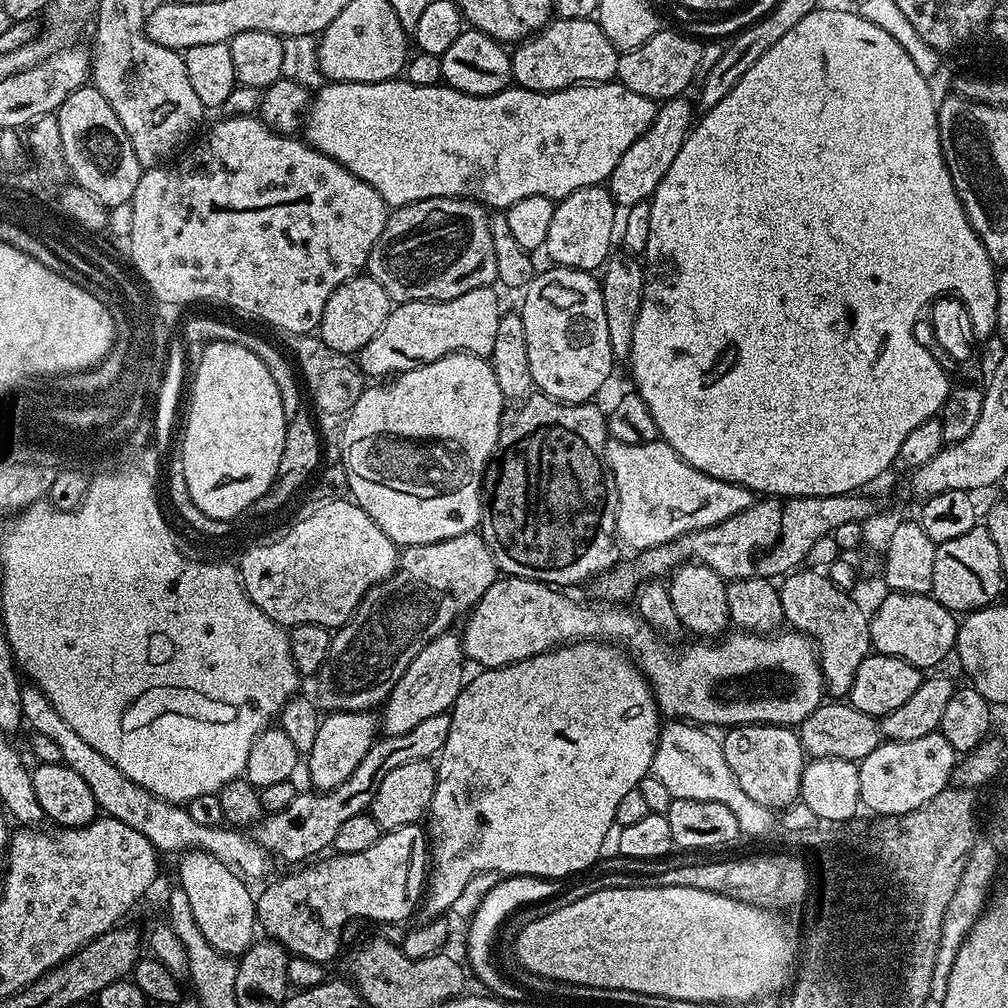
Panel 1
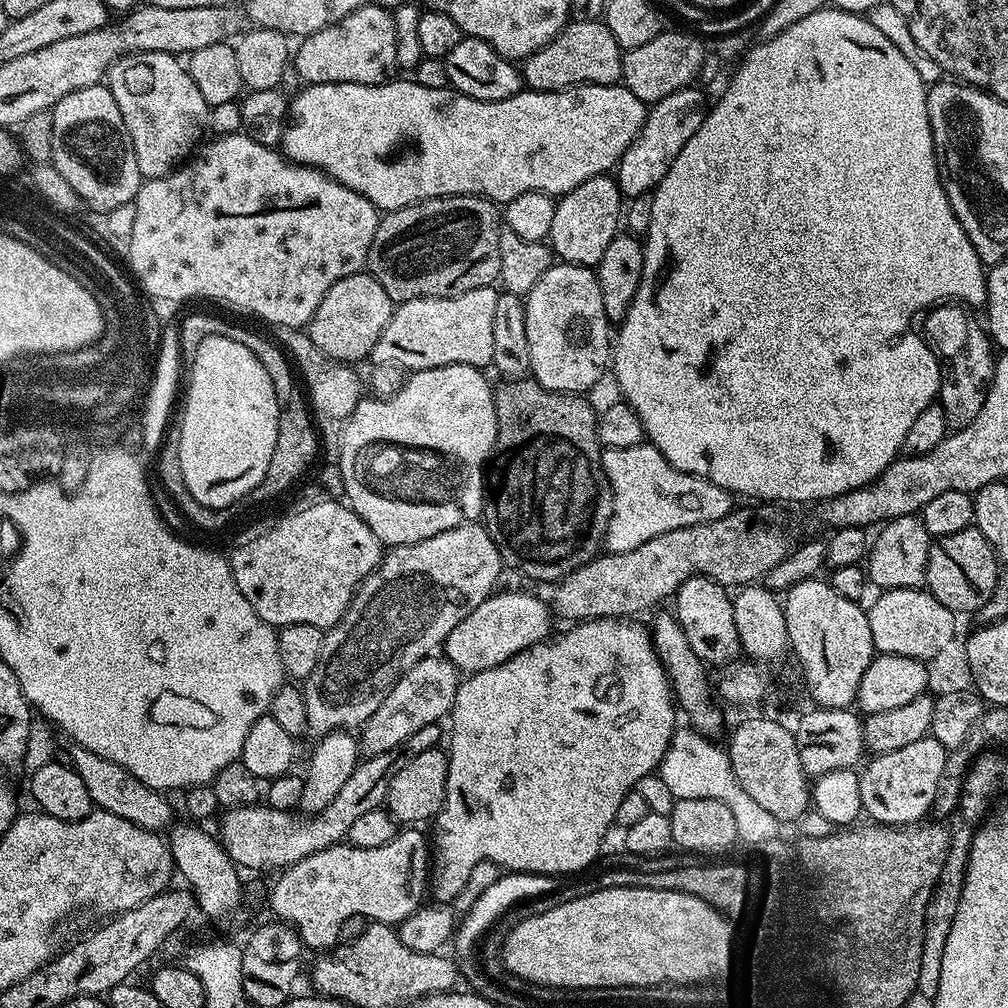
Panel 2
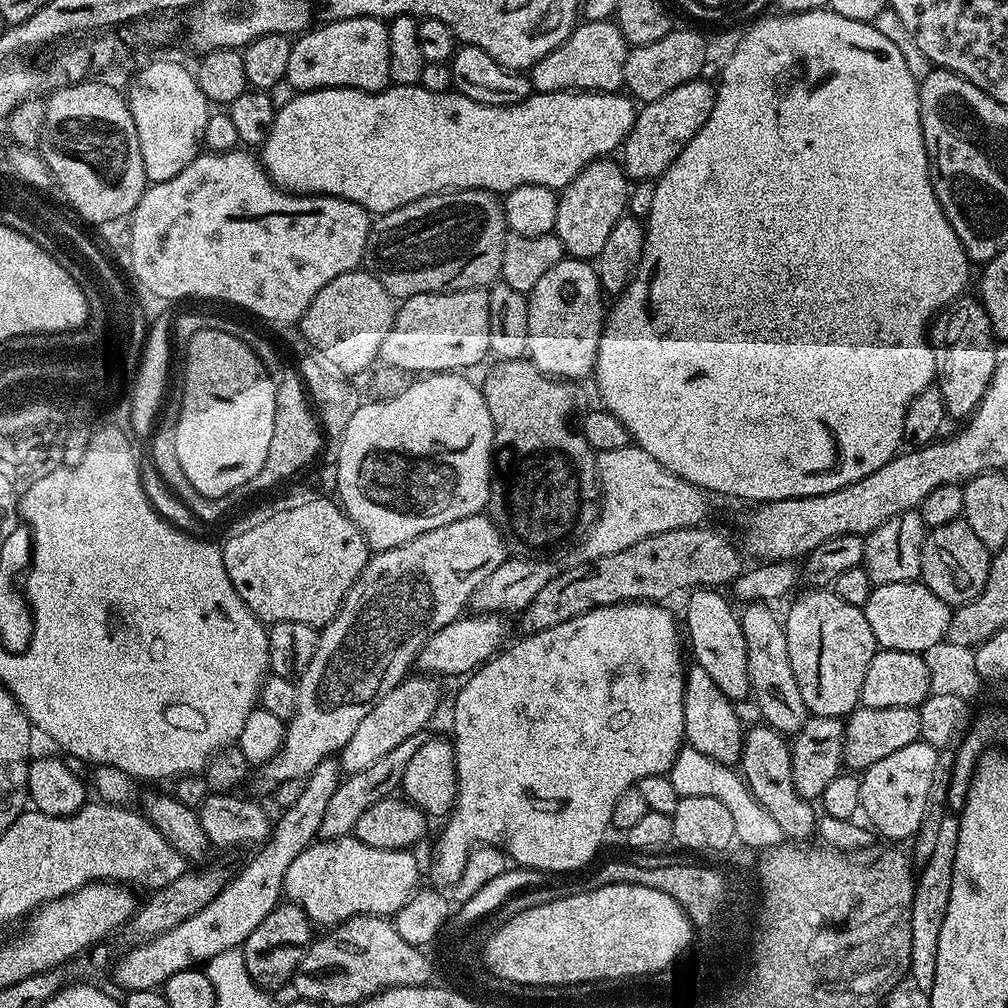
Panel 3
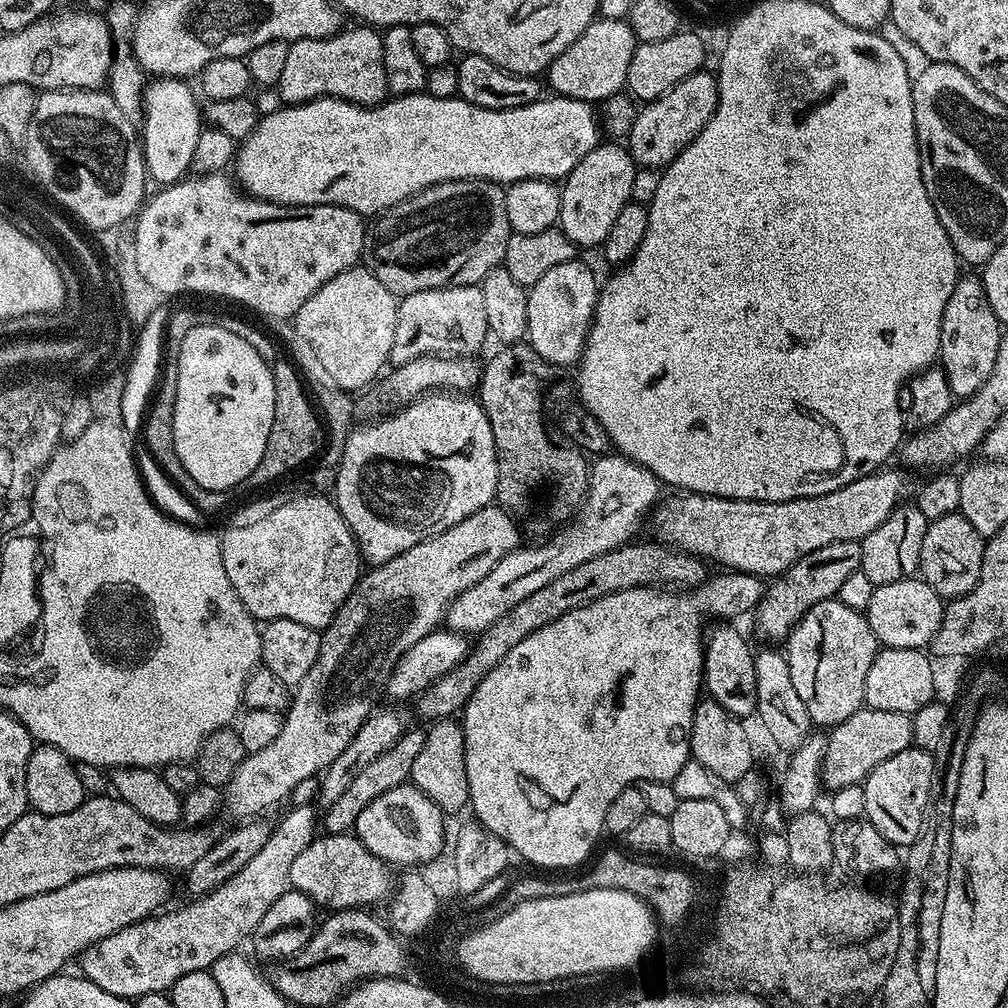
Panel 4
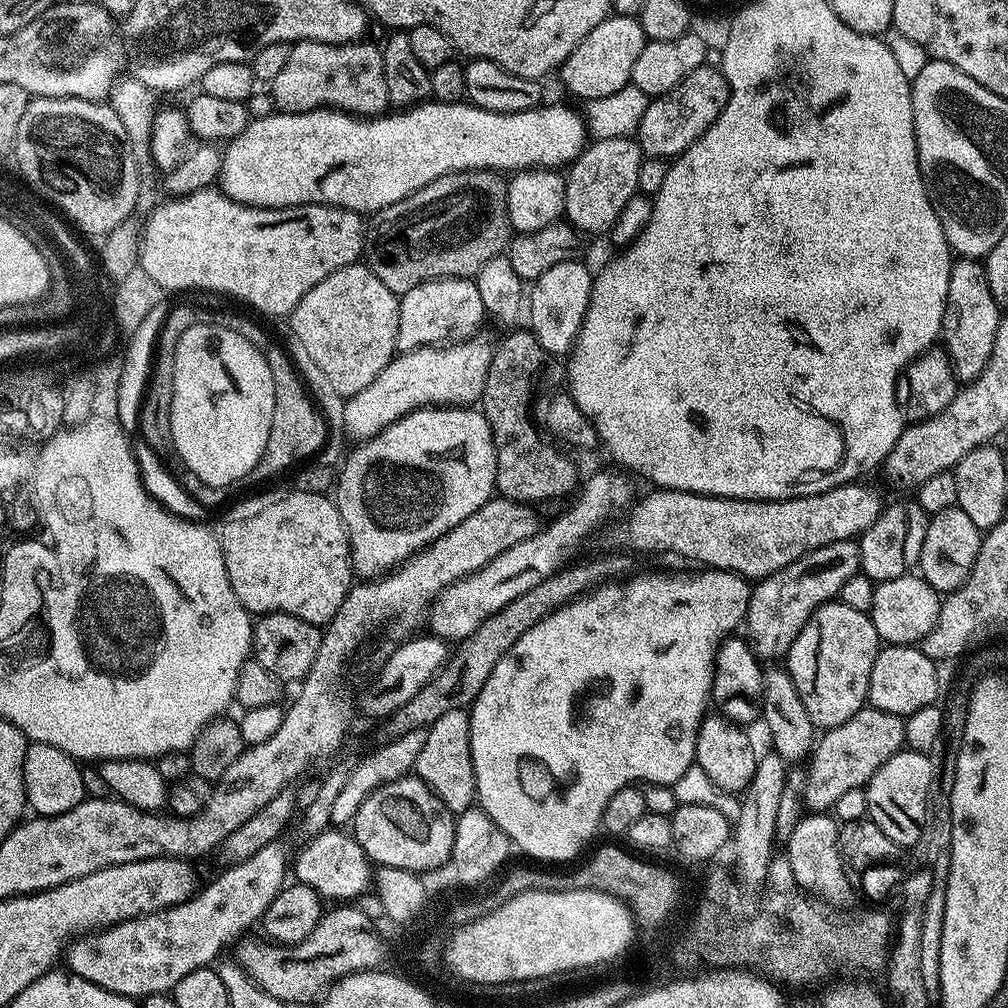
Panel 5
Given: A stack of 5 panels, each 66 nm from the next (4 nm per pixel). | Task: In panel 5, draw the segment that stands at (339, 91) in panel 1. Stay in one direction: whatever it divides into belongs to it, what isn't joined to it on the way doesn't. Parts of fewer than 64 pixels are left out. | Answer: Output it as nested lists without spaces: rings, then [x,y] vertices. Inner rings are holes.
[[[425,102],[409,107],[407,110],[399,111],[396,115],[381,114],[375,118],[355,118],[345,112],[337,112],[331,109],[316,109],[313,112],[281,112],[273,111],[271,116],[258,116],[249,119],[246,130],[238,134],[233,140],[227,141],[222,152],[220,161],[220,175],[218,177],[219,187],[225,196],[231,200],[237,200],[240,204],[249,204],[251,208],[296,208],[299,204],[329,204],[335,208],[345,208],[351,212],[361,214],[379,214],[384,208],[394,206],[394,202],[402,202],[410,194],[414,194],[422,186],[437,180],[439,176],[444,176],[448,172],[467,172],[474,168],[487,168],[489,170],[499,170],[504,174],[515,174],[521,170],[529,168],[550,168],[559,169],[559,164],[563,166],[571,165],[572,161],[584,151],[586,147],[586,137],[583,123],[576,115],[568,110],[564,104],[552,104],[531,108],[525,112],[487,112],[485,108],[477,108],[471,102],[461,102],[458,104],[437,104],[435,102]]]

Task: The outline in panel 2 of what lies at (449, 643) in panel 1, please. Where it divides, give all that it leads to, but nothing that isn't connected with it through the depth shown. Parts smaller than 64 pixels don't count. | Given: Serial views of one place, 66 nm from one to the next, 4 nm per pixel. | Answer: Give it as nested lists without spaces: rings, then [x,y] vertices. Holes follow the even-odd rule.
[[[440,654],[422,658],[382,698],[382,706],[370,714],[370,718],[359,729],[358,743],[365,757],[386,754],[386,750],[394,750],[402,742],[406,742],[422,726],[440,724],[451,713],[452,703],[456,700],[456,691],[460,688],[461,673]]]

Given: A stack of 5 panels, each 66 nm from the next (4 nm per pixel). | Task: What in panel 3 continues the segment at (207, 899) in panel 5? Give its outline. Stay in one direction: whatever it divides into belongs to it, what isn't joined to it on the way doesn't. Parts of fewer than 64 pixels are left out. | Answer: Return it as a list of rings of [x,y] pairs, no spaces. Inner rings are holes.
[[[335,759],[318,762],[306,777],[306,790],[298,802],[279,813],[280,821],[277,824],[275,821],[270,839],[257,851],[261,852],[237,876],[235,873],[207,906],[154,939],[129,947],[129,952],[116,964],[116,980],[121,989],[129,992],[159,989],[171,976],[178,974],[178,970],[204,966],[222,951],[240,948],[258,922],[262,922],[262,918],[281,903],[286,870],[290,870],[290,862],[294,862],[294,858],[298,858],[298,854],[319,837],[326,810],[330,810],[330,798],[334,798],[334,790],[338,790],[341,779],[340,765]]]

